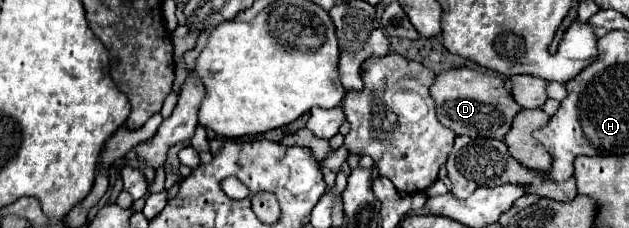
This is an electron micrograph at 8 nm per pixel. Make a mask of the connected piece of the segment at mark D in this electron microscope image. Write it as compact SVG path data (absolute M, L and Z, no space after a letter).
M456 68L440 72L430 88L430 94L436 100L438 120L444 126L452 128L456 134L466 134L472 138L504 140L514 120L514 114L522 112L518 104L514 104L514 98L510 96L504 78L474 68Z

